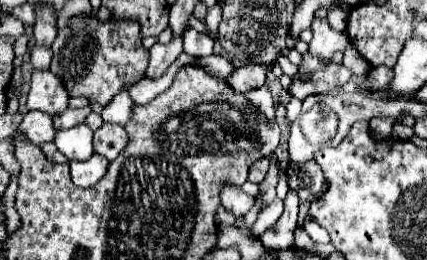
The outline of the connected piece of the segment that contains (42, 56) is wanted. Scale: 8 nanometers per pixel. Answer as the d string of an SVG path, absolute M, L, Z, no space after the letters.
M38 45L32 47L32 65L34 65L34 69L48 69L50 59L52 59L52 49L38 47Z

